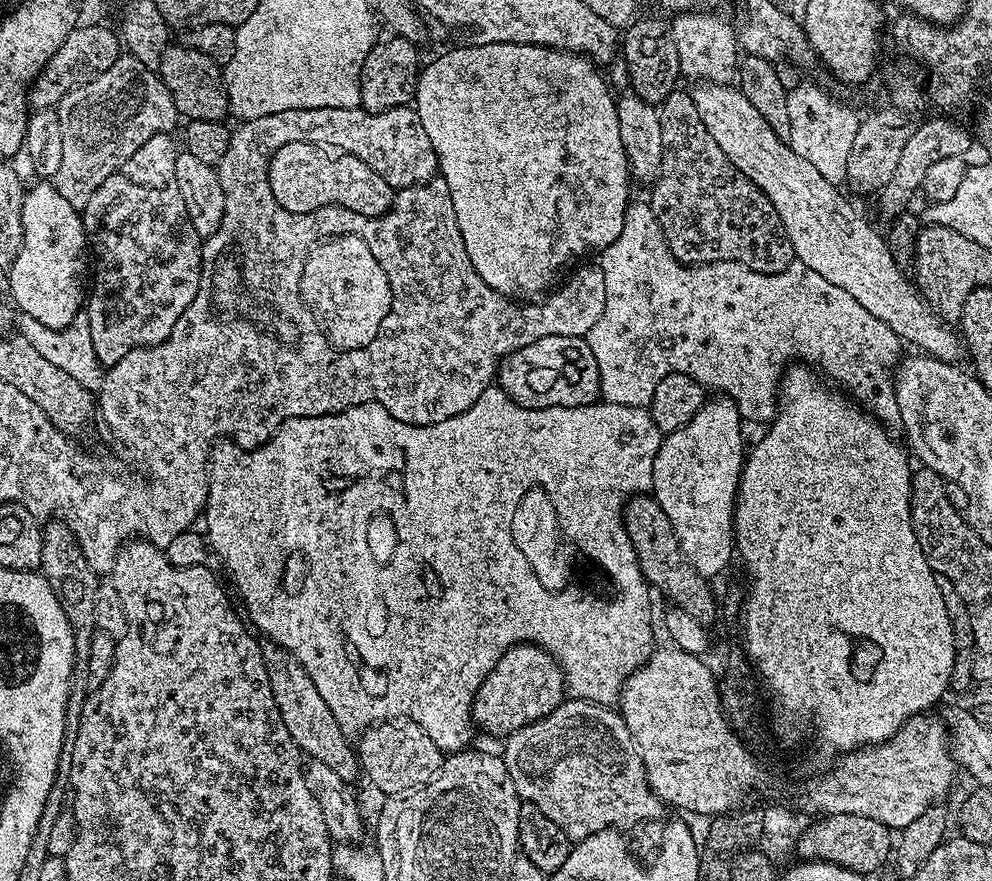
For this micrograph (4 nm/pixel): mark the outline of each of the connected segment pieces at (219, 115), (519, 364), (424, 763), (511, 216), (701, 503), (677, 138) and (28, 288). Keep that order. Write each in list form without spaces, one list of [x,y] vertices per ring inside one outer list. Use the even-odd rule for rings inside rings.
[[[183,42],[169,43],[156,72],[174,99],[181,117],[202,121],[223,121],[227,117],[230,105],[224,89],[223,69],[212,58],[202,54],[202,50],[188,48]]]
[[[547,336],[511,352],[500,361],[498,384],[513,402],[523,408],[577,408],[595,404],[601,399],[598,362],[594,362],[594,354],[583,336]]]
[[[385,720],[373,727],[365,728],[358,736],[358,755],[363,775],[383,794],[399,794],[410,792],[422,784],[428,783],[436,777],[437,770],[442,763],[442,753],[438,746],[434,746],[434,738],[422,730],[412,720]]]
[[[479,43],[472,44],[469,48],[452,48],[449,52],[434,57],[429,64],[427,61],[421,67],[416,83],[414,107],[418,117],[422,118],[423,129],[426,130],[431,145],[434,146],[434,154],[437,155],[439,164],[438,175],[446,182],[446,186],[450,186],[454,218],[458,218],[458,230],[462,234],[462,242],[474,270],[478,270],[486,286],[492,287],[496,284],[493,289],[498,291],[504,288],[500,293],[502,296],[536,298],[553,287],[552,272],[566,267],[571,260],[579,261],[584,258],[579,256],[586,255],[591,248],[603,250],[614,242],[614,238],[618,238],[618,234],[622,234],[622,222],[630,203],[630,173],[626,150],[622,146],[622,134],[618,134],[616,96],[608,89],[608,84],[600,73],[603,71],[579,52],[570,52],[563,48],[544,48],[540,44]],[[516,284],[524,288],[521,294],[516,290]]]
[[[723,394],[705,399],[704,404],[678,430],[667,433],[661,439],[660,449],[654,458],[654,474],[652,475],[651,495],[666,510],[666,518],[676,531],[680,548],[684,552],[692,569],[699,576],[711,578],[721,575],[724,567],[734,560],[734,513],[736,511],[736,493],[740,487],[740,473],[744,471],[746,444],[744,448],[744,432],[740,429],[742,417],[738,405]]]
[[[683,88],[672,91],[661,104],[659,113],[662,122],[662,170],[655,184],[651,185],[650,203],[658,218],[658,226],[662,226],[668,240],[668,249],[677,260],[693,266],[733,260],[771,276],[789,268],[794,257],[790,238],[778,218],[778,210],[774,210],[770,198],[766,198],[766,194],[719,149],[718,142],[711,137],[700,118],[691,93]]]
[[[36,182],[27,189],[22,202],[22,250],[18,250],[18,258],[14,258],[12,267],[7,269],[13,305],[21,313],[29,316],[29,321],[41,324],[53,330],[59,330],[72,323],[81,315],[86,304],[86,288],[84,292],[84,252],[86,256],[86,237],[84,221],[81,213],[62,194],[58,194],[55,183]]]

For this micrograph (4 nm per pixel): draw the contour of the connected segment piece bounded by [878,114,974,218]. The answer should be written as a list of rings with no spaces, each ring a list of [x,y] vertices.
[[[936,115],[938,116],[933,120],[928,120],[925,124],[915,125],[912,128],[910,138],[906,138],[906,146],[902,149],[902,158],[898,158],[898,166],[891,175],[890,182],[886,182],[886,186],[878,193],[880,212],[886,218],[902,215],[906,211],[912,195],[923,189],[926,170],[930,170],[930,166],[934,166],[934,162],[951,156],[964,156],[967,148],[974,144],[974,136],[971,131],[967,132],[962,125],[955,124],[952,120],[943,120],[943,115]]]

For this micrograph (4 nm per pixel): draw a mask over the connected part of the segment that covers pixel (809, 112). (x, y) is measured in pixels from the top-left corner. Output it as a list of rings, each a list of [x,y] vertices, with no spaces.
[[[802,80],[788,90],[791,148],[796,154],[811,162],[831,184],[839,185],[847,177],[846,162],[860,125],[859,115],[834,100],[818,85]]]

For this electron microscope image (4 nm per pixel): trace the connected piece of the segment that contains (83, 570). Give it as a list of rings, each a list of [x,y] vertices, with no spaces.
[[[49,519],[43,525],[44,541],[42,542],[42,562],[39,571],[50,582],[66,618],[70,622],[70,630],[74,634],[74,670],[72,679],[77,685],[84,685],[90,663],[90,638],[98,631],[94,622],[94,594],[98,594],[101,581],[98,574],[86,562],[86,554],[82,554],[82,546],[76,541],[76,536],[63,520]]]

